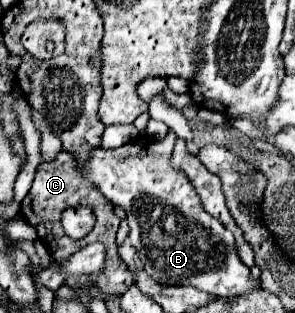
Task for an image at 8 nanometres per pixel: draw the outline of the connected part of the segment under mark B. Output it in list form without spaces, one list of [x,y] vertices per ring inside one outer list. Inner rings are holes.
[[[169,130],[163,141],[155,141],[151,137],[135,139],[119,149],[99,149],[95,147],[89,151],[89,159],[81,163],[75,159],[75,167],[81,173],[83,179],[91,181],[109,203],[115,207],[121,207],[127,213],[129,221],[129,239],[133,247],[139,251],[141,263],[145,271],[157,279],[163,285],[191,285],[199,291],[211,293],[215,297],[235,297],[241,293],[247,293],[251,289],[259,287],[259,281],[251,279],[249,267],[245,267],[235,251],[235,239],[233,233],[227,231],[219,219],[211,217],[203,211],[203,205],[199,201],[199,195],[191,187],[185,173],[171,167],[169,157],[173,153],[177,135]]]

